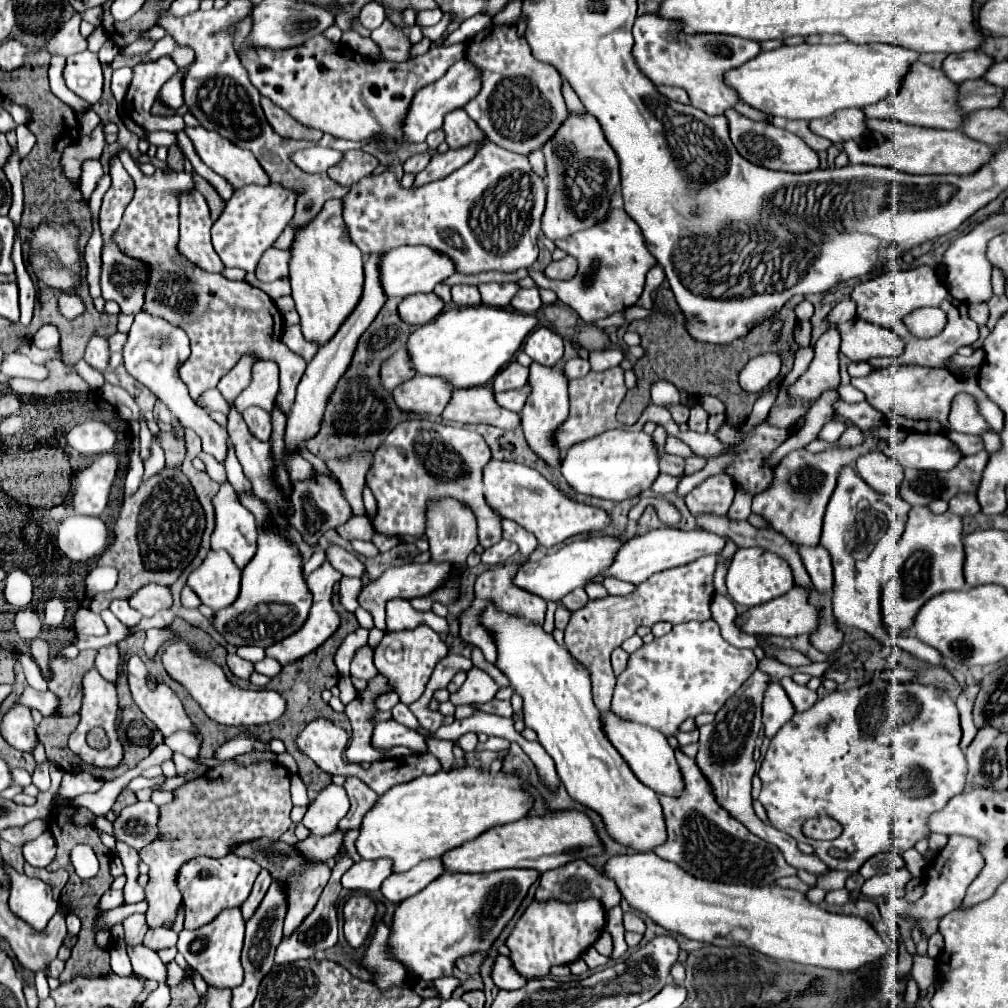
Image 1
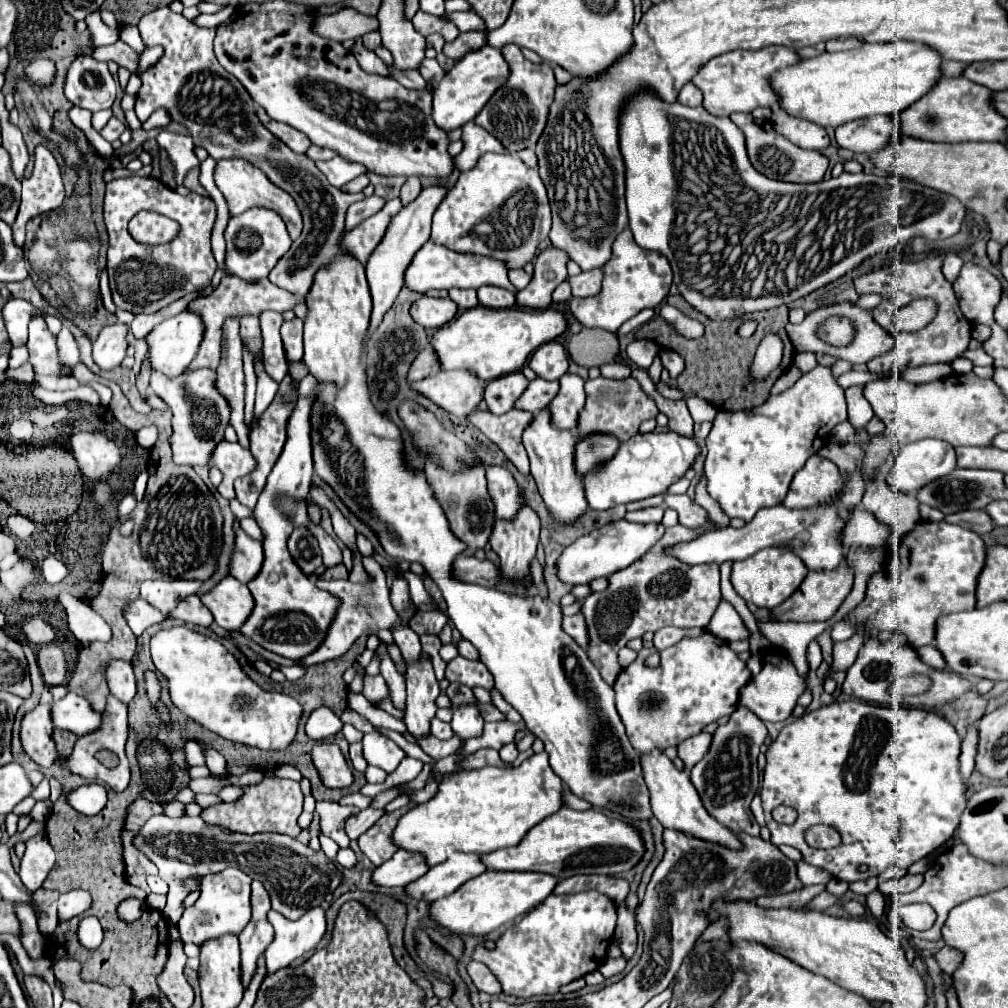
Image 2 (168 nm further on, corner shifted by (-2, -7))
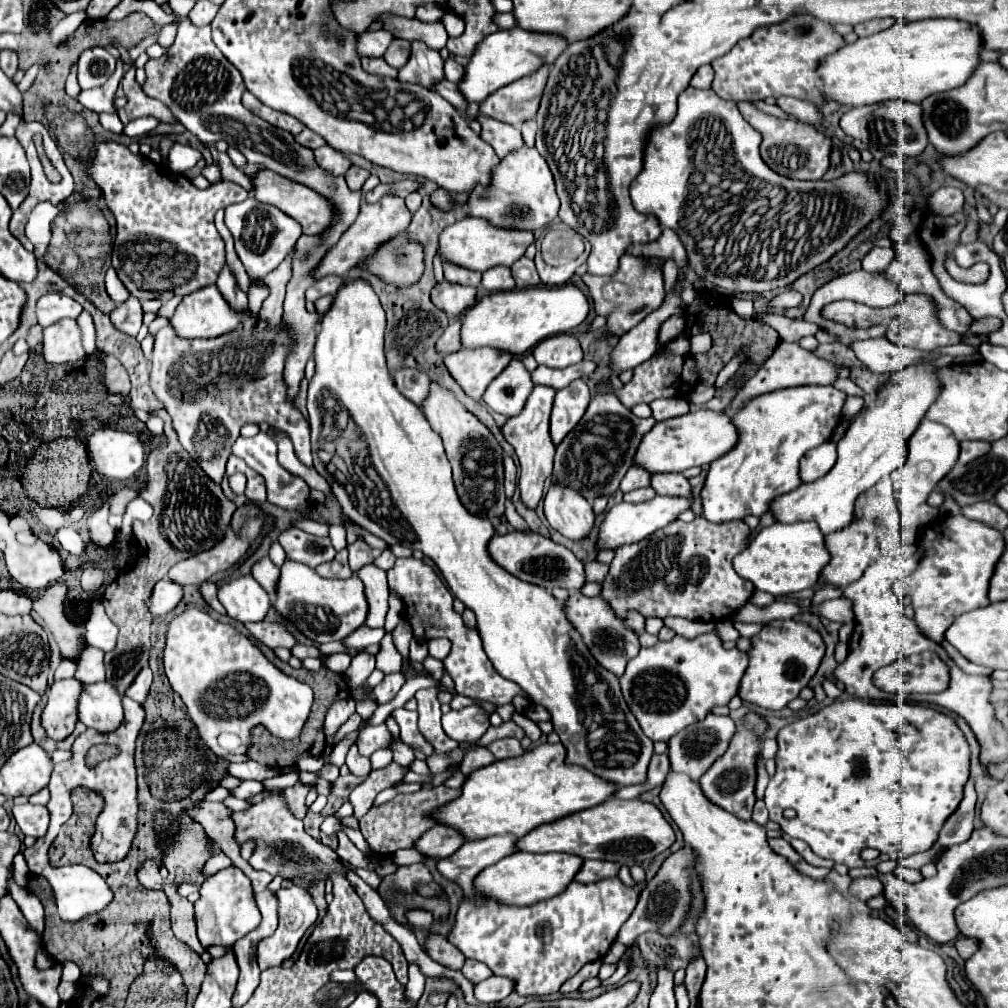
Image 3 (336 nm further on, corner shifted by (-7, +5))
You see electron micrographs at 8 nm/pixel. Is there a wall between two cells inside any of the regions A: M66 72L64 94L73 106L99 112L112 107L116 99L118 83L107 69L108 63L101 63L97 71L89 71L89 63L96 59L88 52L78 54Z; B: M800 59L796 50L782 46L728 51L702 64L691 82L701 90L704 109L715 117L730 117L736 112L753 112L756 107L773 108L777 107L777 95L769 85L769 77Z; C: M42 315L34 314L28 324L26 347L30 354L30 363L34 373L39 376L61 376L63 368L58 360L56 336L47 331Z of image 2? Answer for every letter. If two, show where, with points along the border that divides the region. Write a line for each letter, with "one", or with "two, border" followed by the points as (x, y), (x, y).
A: one
B: one
C: one

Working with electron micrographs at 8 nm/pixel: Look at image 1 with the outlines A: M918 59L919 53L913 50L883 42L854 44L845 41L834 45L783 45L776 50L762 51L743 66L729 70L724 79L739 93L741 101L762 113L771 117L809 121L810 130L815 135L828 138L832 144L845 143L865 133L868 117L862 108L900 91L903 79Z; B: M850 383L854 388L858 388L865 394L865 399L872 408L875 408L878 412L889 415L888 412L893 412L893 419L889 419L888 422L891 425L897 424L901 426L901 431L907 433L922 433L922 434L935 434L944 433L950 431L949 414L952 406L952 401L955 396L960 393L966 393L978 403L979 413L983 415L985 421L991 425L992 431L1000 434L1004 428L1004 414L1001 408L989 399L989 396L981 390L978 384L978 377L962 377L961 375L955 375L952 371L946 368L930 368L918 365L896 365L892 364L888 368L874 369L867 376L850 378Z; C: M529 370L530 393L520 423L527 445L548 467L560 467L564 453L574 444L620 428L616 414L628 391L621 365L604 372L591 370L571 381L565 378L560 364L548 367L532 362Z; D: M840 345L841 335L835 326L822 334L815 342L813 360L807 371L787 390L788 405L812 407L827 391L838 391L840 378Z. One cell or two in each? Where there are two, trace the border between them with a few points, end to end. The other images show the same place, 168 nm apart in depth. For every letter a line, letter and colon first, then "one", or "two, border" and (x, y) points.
A: two, border (861, 109), (859, 107), (846, 107), (822, 118), (809, 121)
B: one
C: two, border (568, 381), (569, 411), (567, 417), (555, 432), (554, 438), (555, 444), (563, 453)
D: one

